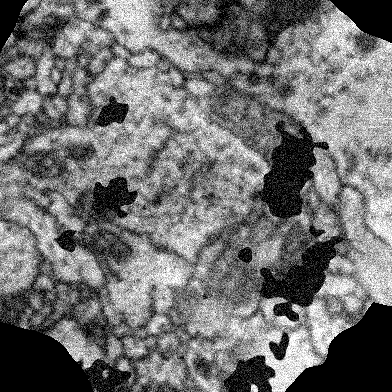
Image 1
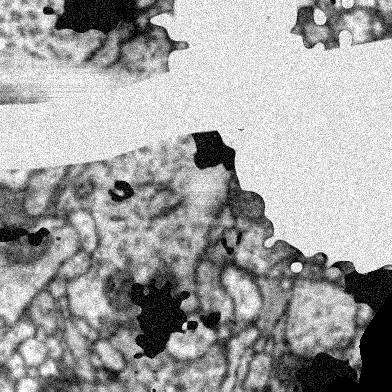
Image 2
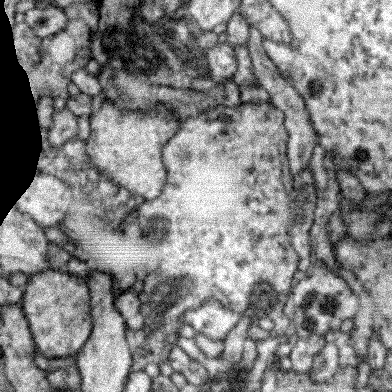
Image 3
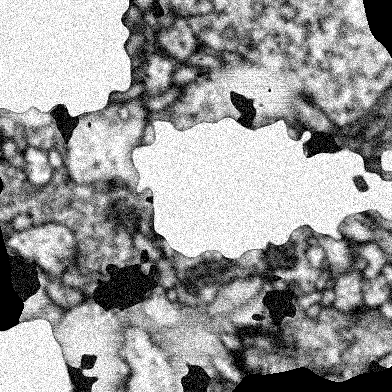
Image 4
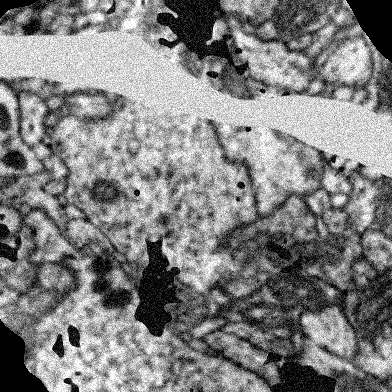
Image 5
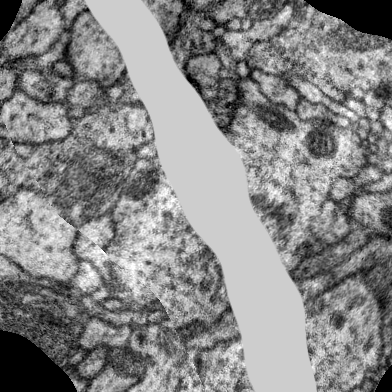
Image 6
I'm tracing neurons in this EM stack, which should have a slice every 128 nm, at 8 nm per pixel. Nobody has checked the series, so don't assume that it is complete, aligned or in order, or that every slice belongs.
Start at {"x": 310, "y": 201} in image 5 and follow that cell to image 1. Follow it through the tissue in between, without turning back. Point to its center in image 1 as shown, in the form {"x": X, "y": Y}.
{"x": 157, "y": 323}

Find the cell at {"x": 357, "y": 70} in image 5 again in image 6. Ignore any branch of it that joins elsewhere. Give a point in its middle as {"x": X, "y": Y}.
{"x": 20, "y": 116}

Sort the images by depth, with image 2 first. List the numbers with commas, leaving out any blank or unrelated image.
2, 6, 4, 3, 1, 5

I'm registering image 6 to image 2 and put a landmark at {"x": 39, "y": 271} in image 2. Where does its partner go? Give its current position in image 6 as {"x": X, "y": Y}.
{"x": 391, "y": 197}

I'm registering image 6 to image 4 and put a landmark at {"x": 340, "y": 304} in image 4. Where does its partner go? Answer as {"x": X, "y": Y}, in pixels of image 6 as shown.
{"x": 379, "y": 102}

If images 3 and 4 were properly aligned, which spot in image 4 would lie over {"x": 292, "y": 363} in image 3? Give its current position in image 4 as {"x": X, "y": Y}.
{"x": 330, "y": 315}

